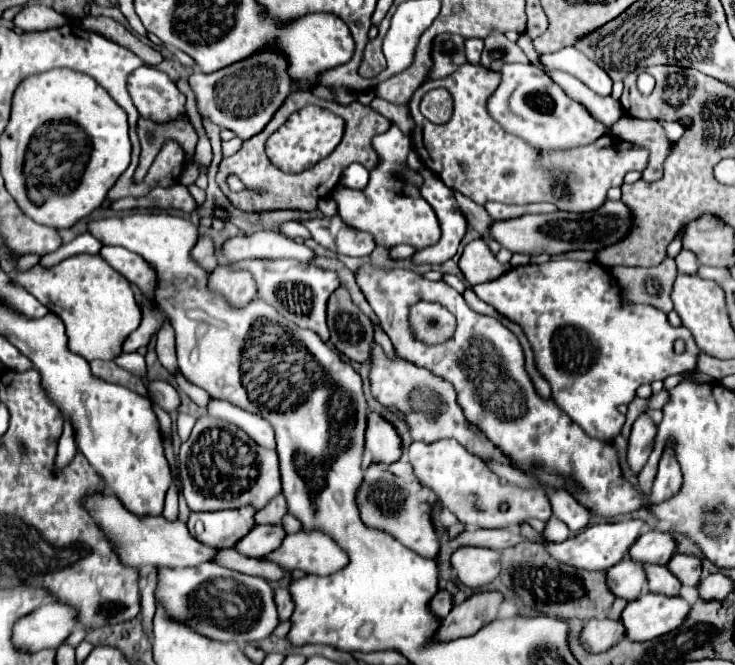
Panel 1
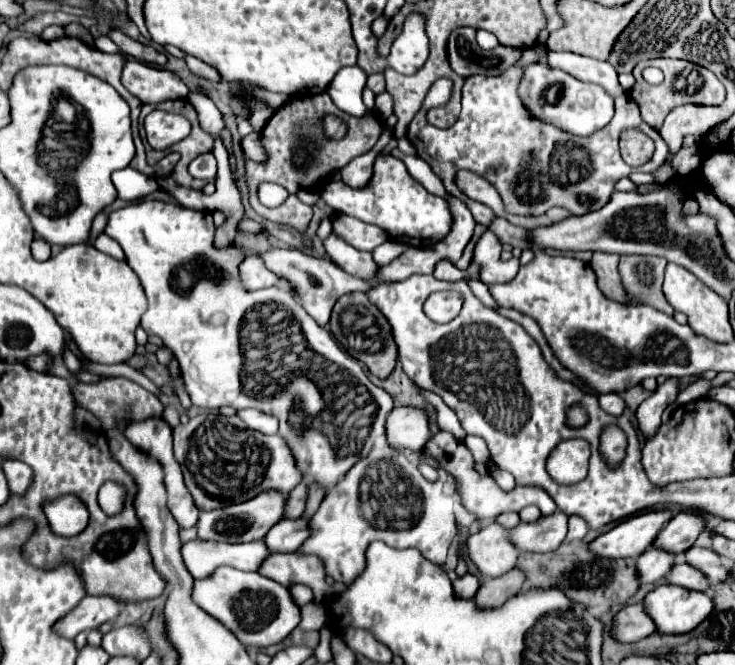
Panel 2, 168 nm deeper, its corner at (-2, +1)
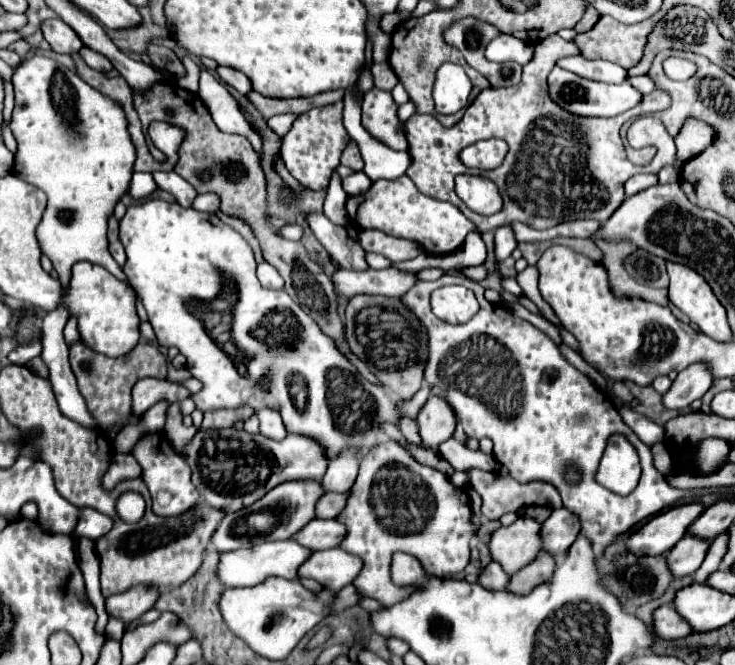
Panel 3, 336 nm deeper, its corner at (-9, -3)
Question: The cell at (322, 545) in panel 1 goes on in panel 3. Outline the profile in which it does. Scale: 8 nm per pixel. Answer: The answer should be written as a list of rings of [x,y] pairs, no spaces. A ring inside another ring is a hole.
[[[395,441],[373,447],[373,451],[367,451],[361,459],[359,475],[349,489],[345,511],[337,515],[337,521],[347,527],[347,535],[339,547],[363,561],[363,569],[353,581],[353,587],[365,597],[377,599],[381,605],[393,605],[409,595],[411,587],[393,587],[389,579],[391,555],[395,551],[415,555],[425,571],[437,577],[461,573],[469,563],[469,541],[475,533],[469,517],[469,497],[459,489],[457,501],[457,489],[443,473],[419,465],[405,447]]]

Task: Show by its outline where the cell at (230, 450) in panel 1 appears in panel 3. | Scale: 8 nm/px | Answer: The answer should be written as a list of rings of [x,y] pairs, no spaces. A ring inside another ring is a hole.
[[[239,425],[211,431],[197,429],[195,437],[183,447],[181,455],[191,467],[191,479],[201,499],[225,513],[253,505],[279,483],[291,479],[321,481],[327,471],[327,457],[313,439],[287,435],[283,441],[273,441],[259,433],[251,435]]]

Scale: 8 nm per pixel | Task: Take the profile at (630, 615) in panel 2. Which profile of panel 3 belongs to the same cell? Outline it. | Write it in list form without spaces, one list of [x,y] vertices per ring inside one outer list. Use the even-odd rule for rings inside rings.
[[[661,605],[653,611],[653,633],[661,639],[681,639],[691,633],[691,627],[675,613],[673,605]]]

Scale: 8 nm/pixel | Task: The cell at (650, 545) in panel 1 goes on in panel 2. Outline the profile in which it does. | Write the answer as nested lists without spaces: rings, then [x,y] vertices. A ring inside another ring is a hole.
[[[680,511],[658,535],[654,545],[662,545],[676,555],[688,551],[700,533],[706,531],[706,521],[696,511]]]

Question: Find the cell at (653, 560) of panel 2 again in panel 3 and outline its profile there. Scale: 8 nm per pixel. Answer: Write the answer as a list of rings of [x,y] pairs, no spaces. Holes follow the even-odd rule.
[[[685,535],[671,551],[665,553],[665,559],[669,559],[669,571],[673,571],[673,577],[685,577],[697,571],[703,563],[703,557],[709,549],[709,541],[693,539]]]

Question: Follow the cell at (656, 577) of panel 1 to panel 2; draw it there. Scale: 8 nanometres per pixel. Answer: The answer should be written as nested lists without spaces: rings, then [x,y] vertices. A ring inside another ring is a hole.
[[[682,557],[682,561],[678,561],[674,565],[674,571],[670,571],[670,583],[692,589],[692,591],[706,591],[712,587],[710,579],[702,571],[698,571],[696,567],[688,565],[684,561],[684,557]]]

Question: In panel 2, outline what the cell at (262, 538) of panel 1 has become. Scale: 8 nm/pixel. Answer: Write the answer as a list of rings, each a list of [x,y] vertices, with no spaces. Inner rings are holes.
[[[282,519],[282,523],[276,523],[276,527],[268,531],[266,543],[270,543],[270,551],[274,553],[290,553],[298,551],[310,533],[306,519]]]

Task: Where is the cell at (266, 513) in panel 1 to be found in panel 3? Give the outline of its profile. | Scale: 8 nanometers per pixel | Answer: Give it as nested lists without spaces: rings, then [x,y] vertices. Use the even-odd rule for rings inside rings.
[[[325,493],[317,501],[317,519],[333,519],[345,505],[347,493]]]

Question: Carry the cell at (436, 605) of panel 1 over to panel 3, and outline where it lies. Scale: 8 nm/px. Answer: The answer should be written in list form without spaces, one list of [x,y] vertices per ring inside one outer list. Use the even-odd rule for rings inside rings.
[[[491,561],[479,575],[479,585],[489,589],[489,591],[501,591],[507,587],[507,581],[509,581],[509,575],[503,573],[503,569],[499,567],[499,563]]]

